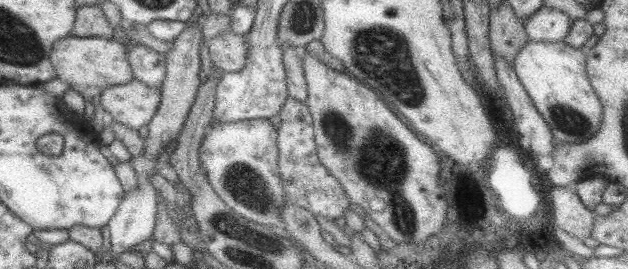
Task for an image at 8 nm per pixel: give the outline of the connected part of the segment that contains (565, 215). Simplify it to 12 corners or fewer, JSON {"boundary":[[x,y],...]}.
{"boundary":[[566,186],[549,191],[553,219],[580,240],[596,212]]}

